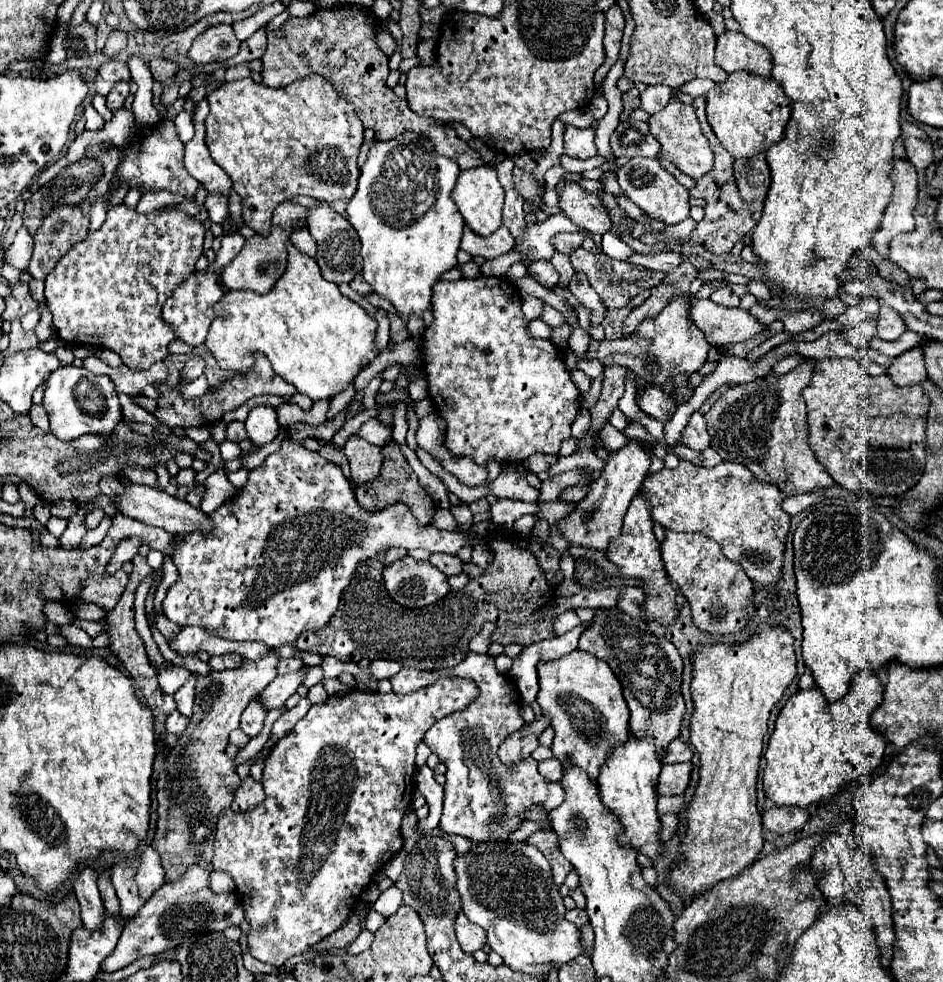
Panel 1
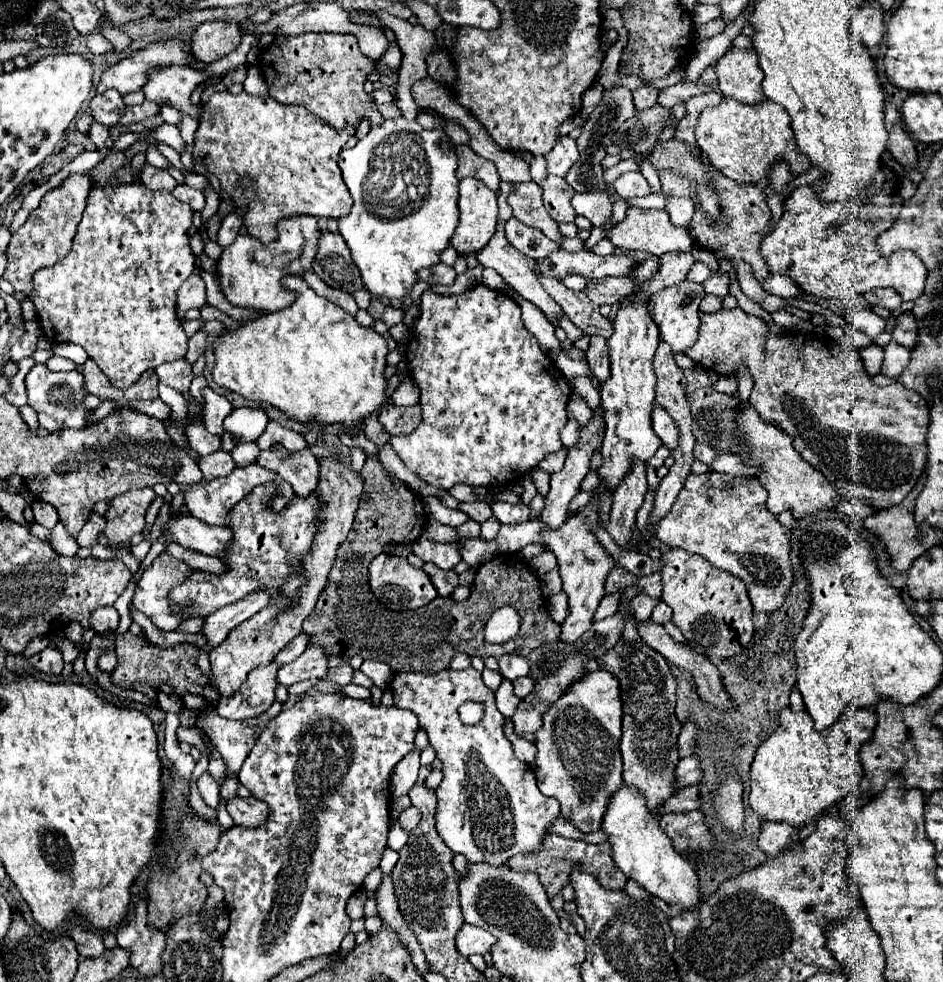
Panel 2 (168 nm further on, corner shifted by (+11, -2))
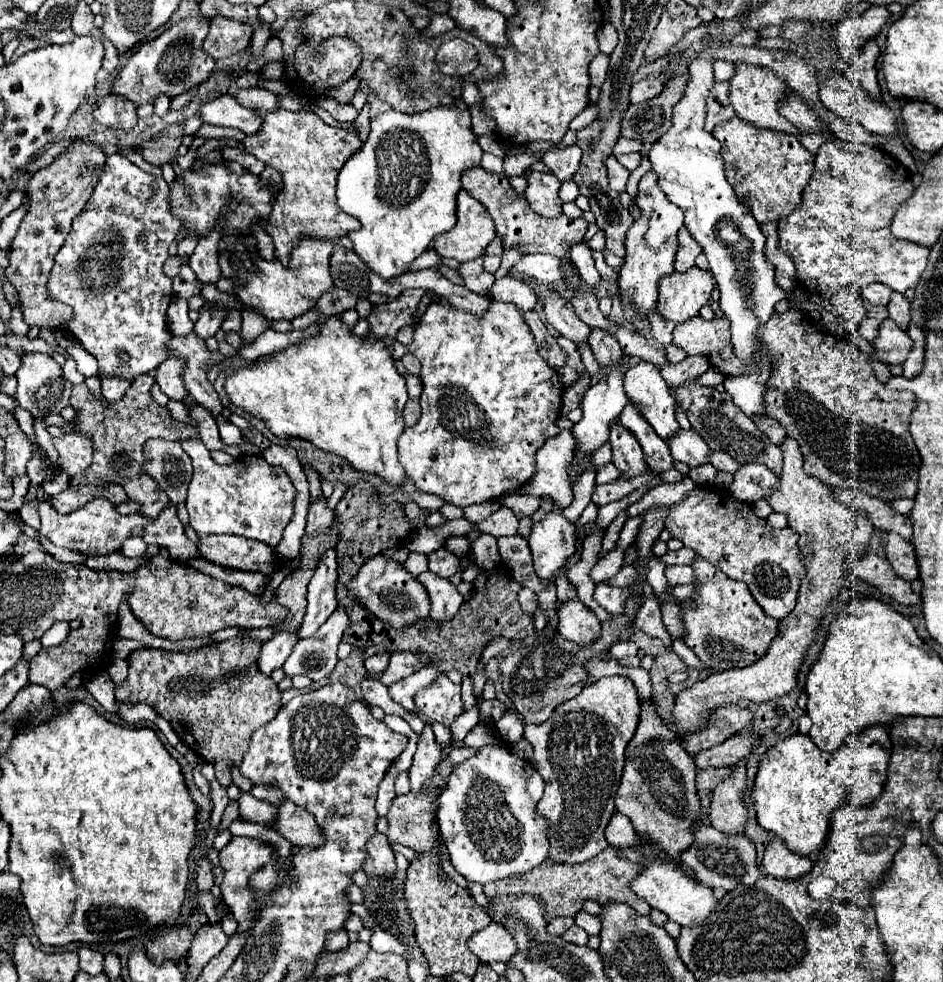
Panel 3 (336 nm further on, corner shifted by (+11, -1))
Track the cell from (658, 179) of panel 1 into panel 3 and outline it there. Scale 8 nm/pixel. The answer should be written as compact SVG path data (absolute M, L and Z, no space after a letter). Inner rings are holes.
M615 156L605 158L605 166L607 166L607 174L609 174L609 186L617 192L623 192L627 180L629 180L629 172L615 160Z

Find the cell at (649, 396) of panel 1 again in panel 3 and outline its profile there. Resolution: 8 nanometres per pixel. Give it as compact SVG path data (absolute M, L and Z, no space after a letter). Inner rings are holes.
M681 430L681 434L677 434L677 438L673 438L673 442L667 442L671 448L671 454L677 462L687 464L689 468L695 466L703 466L709 462L709 446L707 442L697 434L697 432L687 432Z

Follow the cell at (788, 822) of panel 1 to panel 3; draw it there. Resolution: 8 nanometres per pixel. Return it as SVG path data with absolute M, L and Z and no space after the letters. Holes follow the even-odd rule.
M777 836L771 838L769 846L765 848L763 866L769 876L779 880L797 880L813 870L811 858L801 858L799 854L793 854Z

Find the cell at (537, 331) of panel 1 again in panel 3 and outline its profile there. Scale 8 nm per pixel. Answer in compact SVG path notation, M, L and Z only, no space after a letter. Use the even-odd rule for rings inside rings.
M505 276L493 284L493 288L489 290L489 298L515 304L519 310L531 310L531 308L535 308L535 302L537 302L535 292L529 290L529 286L525 282L509 278L509 276Z

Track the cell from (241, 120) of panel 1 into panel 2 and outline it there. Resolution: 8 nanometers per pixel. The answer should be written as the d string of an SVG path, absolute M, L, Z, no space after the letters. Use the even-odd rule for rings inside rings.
M215 91L211 93L209 101L203 103L203 113L201 113L201 123L199 123L199 129L195 133L195 143L193 143L193 159L195 161L201 161L201 165L207 167L209 173L213 173L219 181L221 181L221 187L223 191L235 201L237 207L241 207L245 213L243 213L243 225L247 227L249 235L253 235L255 239L259 239L261 243L271 243L273 239L277 239L277 221L283 219L283 217L291 217L291 215L313 215L313 217L345 217L349 211L351 211L351 195L345 187L345 181L343 181L343 175L341 175L341 169L337 165L339 161L339 153L343 149L343 145L349 141L349 137L355 135L355 127L345 127L345 129L333 129L329 127L323 119L317 119L317 115L313 115L307 107L303 105L283 105L283 103L277 103L275 99L271 97L255 97L255 95L249 95L249 93L239 93L239 95L233 95L229 91ZM243 177L249 177L249 185L245 189L237 187L237 183L243 179Z

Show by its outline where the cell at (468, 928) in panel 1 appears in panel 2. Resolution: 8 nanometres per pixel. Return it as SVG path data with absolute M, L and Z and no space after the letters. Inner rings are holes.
M467 923L457 933L457 951L465 957L469 957L473 953L479 953L479 955L489 953L493 943L495 943L495 939L489 931L483 931L483 929L467 925Z

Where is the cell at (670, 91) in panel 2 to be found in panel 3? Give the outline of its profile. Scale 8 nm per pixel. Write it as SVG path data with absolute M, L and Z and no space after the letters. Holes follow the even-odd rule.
M719 60L713 64L717 81L727 81L735 74L735 65L731 62Z

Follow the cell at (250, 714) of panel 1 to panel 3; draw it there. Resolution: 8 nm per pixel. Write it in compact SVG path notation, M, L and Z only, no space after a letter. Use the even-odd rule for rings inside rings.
M283 630L277 632L269 642L263 644L261 650L261 658L259 658L259 670L263 674L271 674L275 668L281 668L283 662L289 658L289 654L293 652L293 646L299 642L299 634Z

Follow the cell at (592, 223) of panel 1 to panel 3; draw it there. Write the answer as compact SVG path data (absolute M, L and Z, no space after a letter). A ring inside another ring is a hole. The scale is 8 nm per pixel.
M529 170L523 174L527 178L527 190L525 198L533 212L545 216L545 218L557 218L561 216L561 198L557 196L557 190L561 182L553 178L553 174L543 174L537 170Z

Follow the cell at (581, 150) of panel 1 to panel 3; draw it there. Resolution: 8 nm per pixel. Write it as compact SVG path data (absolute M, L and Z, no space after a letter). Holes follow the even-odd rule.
M573 144L563 150L551 150L543 154L543 162L551 168L551 172L561 180L571 180L573 174L581 166L581 150Z

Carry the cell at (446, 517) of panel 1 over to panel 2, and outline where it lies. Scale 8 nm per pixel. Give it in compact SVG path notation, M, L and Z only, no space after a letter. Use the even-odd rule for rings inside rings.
M469 519L467 523L463 523L463 525L455 527L455 531L457 531L457 535L459 535L459 537L469 537L469 539L473 539L473 537L479 537L481 527L479 527L479 523L477 523L477 521Z

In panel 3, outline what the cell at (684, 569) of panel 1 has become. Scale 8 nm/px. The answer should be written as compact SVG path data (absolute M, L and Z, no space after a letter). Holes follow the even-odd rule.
M697 556L691 566L697 576L697 592L691 600L697 606L689 610L683 608L683 624L687 630L683 638L685 644L713 670L731 670L755 664L777 636L779 620L763 612L743 582L727 578L711 562Z

